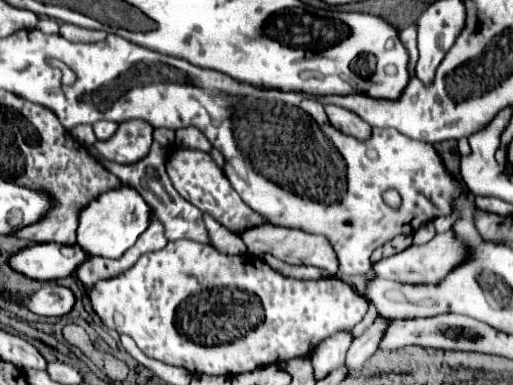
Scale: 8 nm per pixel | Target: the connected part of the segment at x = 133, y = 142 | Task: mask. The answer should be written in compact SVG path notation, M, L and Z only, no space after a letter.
M124 121L110 139L96 141L94 147L108 161L136 163L148 155L153 142L153 130L146 121Z

